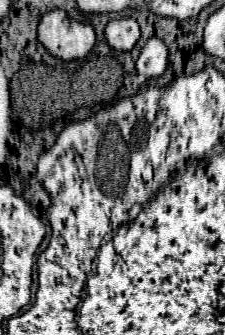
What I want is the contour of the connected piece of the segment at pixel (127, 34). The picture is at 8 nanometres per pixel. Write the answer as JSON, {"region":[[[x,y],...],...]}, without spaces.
{"region":[[[113,19],[105,27],[107,43],[117,51],[131,51],[139,41],[139,25],[135,19]]]}

